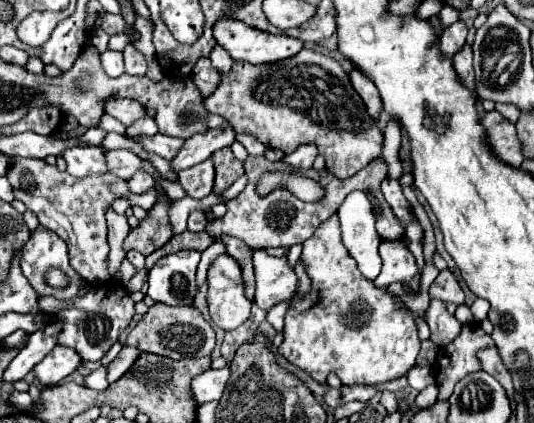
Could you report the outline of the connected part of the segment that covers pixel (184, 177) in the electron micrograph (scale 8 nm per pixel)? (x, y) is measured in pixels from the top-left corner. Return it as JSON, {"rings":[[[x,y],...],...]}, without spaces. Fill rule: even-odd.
{"rings":[[[205,160],[201,164],[195,164],[193,168],[187,168],[179,172],[179,184],[191,198],[203,198],[213,190],[213,160]]]}

